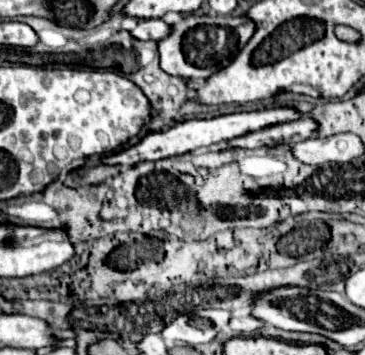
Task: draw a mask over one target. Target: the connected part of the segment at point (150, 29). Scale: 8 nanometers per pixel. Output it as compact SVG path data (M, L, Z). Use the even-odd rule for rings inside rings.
M150 18L150 20L142 20L130 34L138 40L162 40L172 32L172 26L166 24L160 18Z

